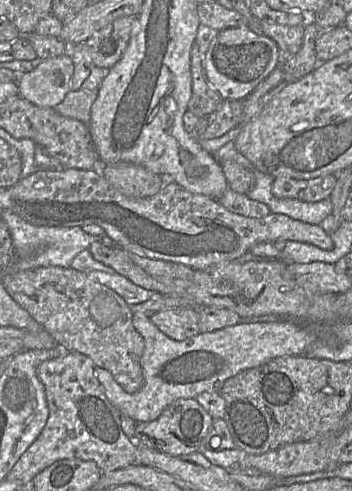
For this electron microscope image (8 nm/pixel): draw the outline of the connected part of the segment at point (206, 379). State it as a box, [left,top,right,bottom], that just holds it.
[94,314,312,423]

